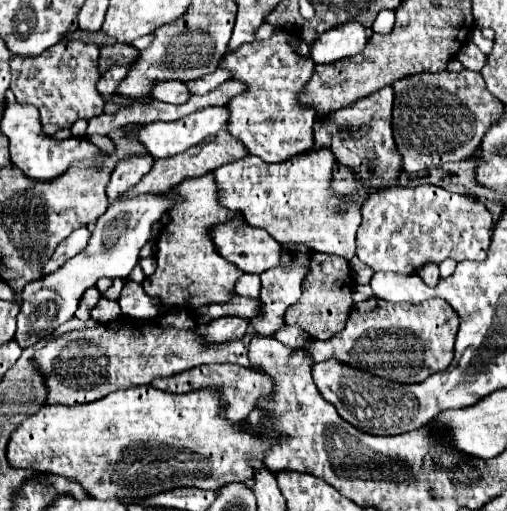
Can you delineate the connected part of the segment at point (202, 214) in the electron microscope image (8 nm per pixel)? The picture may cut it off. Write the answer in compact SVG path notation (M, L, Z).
M213 172L203 174L201 178L179 182L179 186L171 188L167 194L173 194L173 198L177 198L177 206L169 210L169 224L161 228L161 234L157 238L157 270L153 276L145 278L145 294L159 300L161 312L173 308L185 308L193 312L201 306L233 300L233 286L243 270L237 270L237 266L217 254L211 234L217 226L231 222L233 218L241 218L241 212L225 210L225 206L219 204Z

